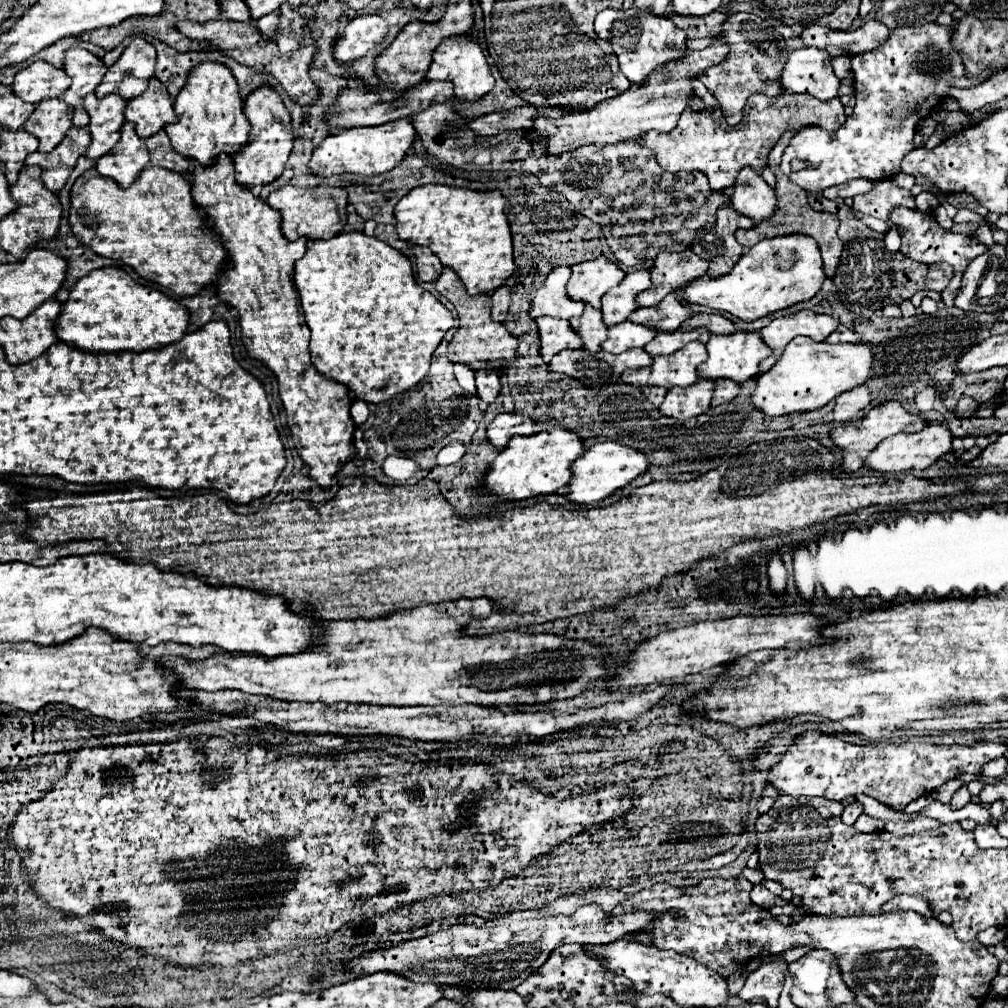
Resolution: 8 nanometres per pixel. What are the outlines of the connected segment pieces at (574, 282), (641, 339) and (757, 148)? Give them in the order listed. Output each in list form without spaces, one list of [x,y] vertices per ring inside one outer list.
[[[598,256],[590,262],[580,262],[572,266],[572,276],[568,280],[568,296],[572,300],[584,300],[594,308],[600,308],[602,296],[618,286],[626,274],[610,262],[606,256]]]
[[[626,320],[622,324],[608,328],[608,340],[606,344],[602,344],[602,350],[620,354],[630,348],[644,348],[656,334],[658,332],[654,332],[654,328],[642,328],[642,324]]]
[[[784,92],[776,98],[770,98],[770,96],[764,96],[764,94],[752,94],[746,102],[746,108],[744,108],[744,120],[736,126],[736,128],[730,128],[724,120],[724,114],[722,114],[722,108],[716,106],[716,108],[704,108],[704,110],[694,110],[694,108],[686,108],[682,112],[682,118],[678,120],[678,126],[666,134],[660,134],[660,132],[648,132],[646,136],[642,136],[638,142],[644,144],[646,148],[650,148],[654,154],[656,154],[656,160],[658,164],[666,170],[666,172],[680,172],[680,170],[700,170],[702,174],[706,174],[706,178],[710,180],[710,188],[714,190],[724,190],[728,186],[734,184],[736,176],[738,176],[738,170],[742,166],[752,166],[754,170],[760,170],[764,164],[766,164],[766,156],[768,152],[772,150],[772,146],[778,142],[780,134],[784,130],[800,130],[808,124],[818,124],[826,130],[836,130],[838,126],[842,126],[846,120],[846,114],[844,114],[844,106],[838,98],[834,100],[828,100],[828,102],[822,102],[822,100],[816,100],[814,96],[804,96],[804,94],[790,94],[790,92]]]

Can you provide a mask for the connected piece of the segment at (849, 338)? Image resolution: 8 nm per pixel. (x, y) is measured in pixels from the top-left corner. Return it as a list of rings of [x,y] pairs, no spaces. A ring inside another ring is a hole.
[[[838,326],[836,328],[836,332],[828,338],[828,342],[858,342],[860,340],[860,336],[854,332],[854,330],[850,330],[850,328],[846,328],[846,326]]]

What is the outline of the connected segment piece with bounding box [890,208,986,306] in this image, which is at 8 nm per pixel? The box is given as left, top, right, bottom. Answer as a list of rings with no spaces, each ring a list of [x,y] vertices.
[[[894,208],[894,212],[890,212],[890,222],[898,228],[900,232],[900,238],[902,238],[902,246],[900,246],[900,252],[912,260],[918,260],[918,262],[926,263],[938,263],[948,262],[952,268],[954,268],[954,280],[950,280],[948,284],[948,290],[942,292],[942,300],[946,302],[946,306],[952,306],[954,304],[954,296],[958,294],[958,288],[960,288],[960,280],[962,280],[962,274],[966,270],[966,266],[976,258],[980,256],[982,252],[986,252],[986,246],[972,240],[970,236],[966,234],[956,234],[952,230],[944,230],[936,218],[934,218],[934,212],[922,212],[918,208]]]

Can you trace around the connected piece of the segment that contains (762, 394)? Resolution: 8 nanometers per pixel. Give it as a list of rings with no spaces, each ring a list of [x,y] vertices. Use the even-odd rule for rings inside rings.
[[[796,336],[784,350],[782,358],[764,374],[758,376],[758,386],[752,404],[768,416],[808,412],[826,406],[830,400],[862,386],[872,378],[874,346],[872,344],[828,344],[814,342],[806,336]]]

